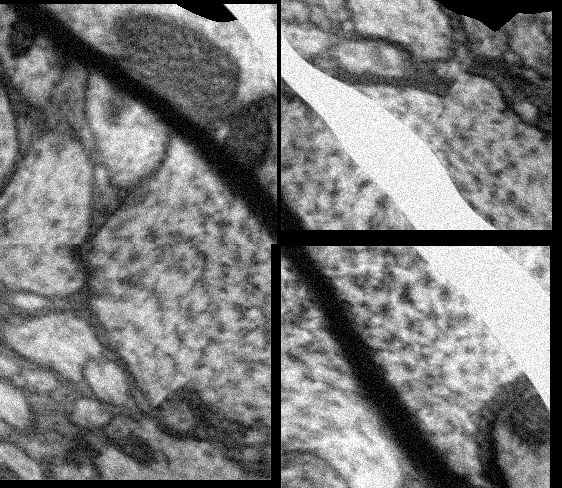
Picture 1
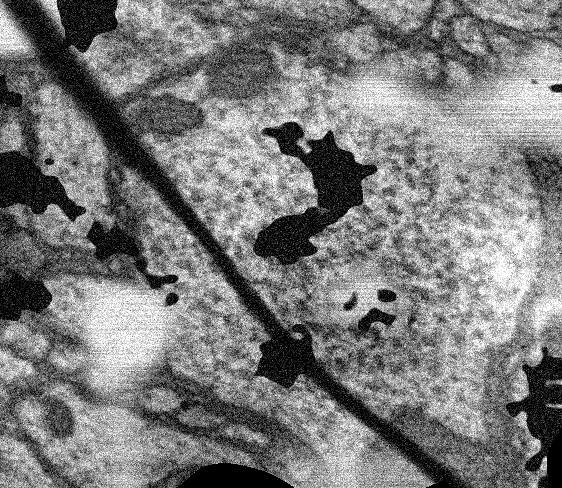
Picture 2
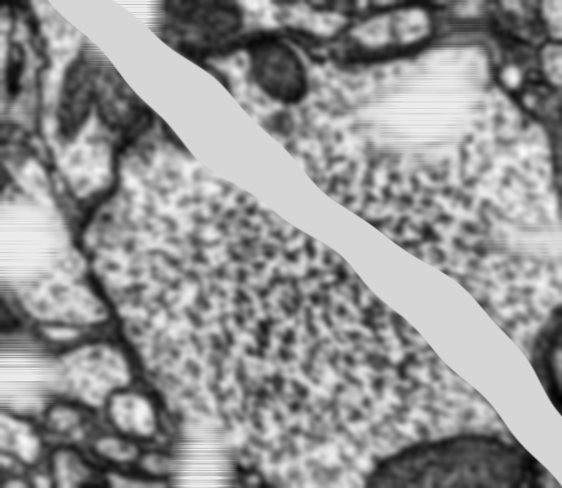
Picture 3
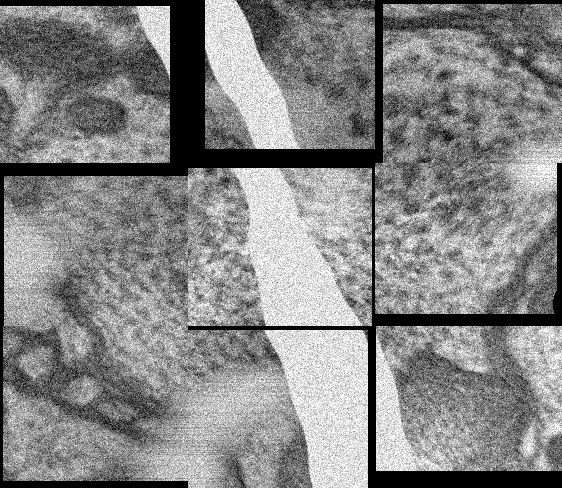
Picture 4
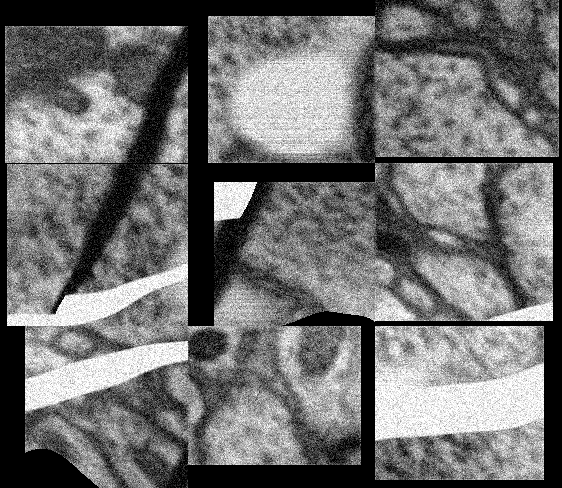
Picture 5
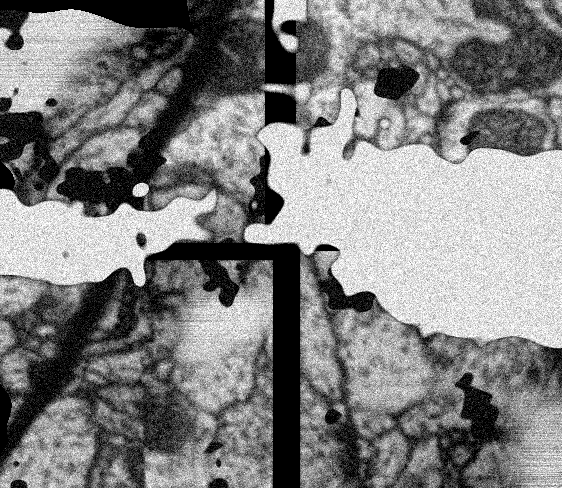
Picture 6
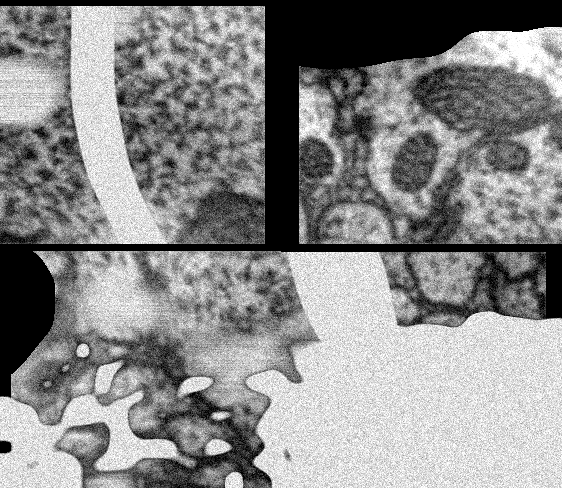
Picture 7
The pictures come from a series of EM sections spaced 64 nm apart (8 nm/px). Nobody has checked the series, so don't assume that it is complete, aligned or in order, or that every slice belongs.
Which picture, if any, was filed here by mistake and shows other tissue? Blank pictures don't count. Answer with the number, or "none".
6

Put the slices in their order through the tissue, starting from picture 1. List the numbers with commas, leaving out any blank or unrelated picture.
1, 3, 5, 7, 4, 2

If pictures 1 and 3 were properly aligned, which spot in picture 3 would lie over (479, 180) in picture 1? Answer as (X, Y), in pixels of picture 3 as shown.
(451, 194)

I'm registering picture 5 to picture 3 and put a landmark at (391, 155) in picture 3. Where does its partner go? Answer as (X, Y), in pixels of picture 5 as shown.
(380, 141)

